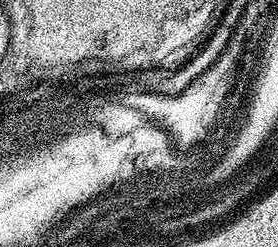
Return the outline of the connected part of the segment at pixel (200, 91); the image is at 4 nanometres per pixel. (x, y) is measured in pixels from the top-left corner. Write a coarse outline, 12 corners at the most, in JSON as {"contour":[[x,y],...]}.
{"contour":[[236,24],[208,69],[171,96],[131,91],[131,112],[169,138],[199,141],[244,60]]}

